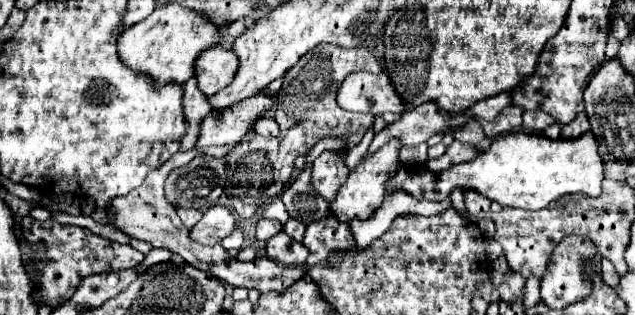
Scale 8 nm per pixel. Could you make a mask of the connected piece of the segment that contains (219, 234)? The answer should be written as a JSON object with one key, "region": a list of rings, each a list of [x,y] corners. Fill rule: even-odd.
{"region":[[[211,205],[201,221],[191,229],[191,237],[203,241],[203,245],[221,243],[235,227],[235,217],[227,205]]]}

